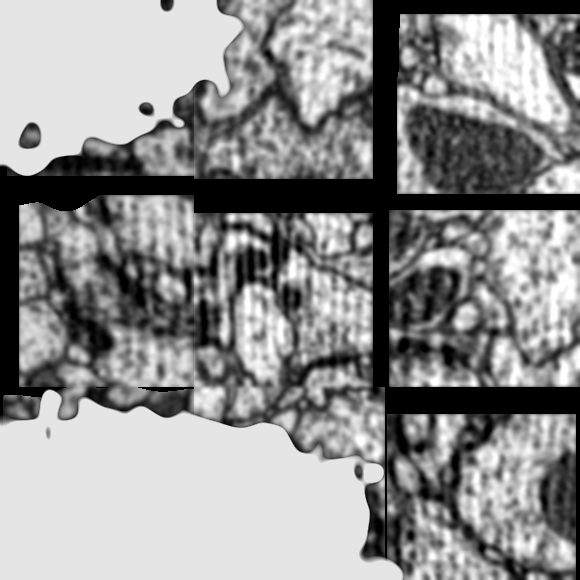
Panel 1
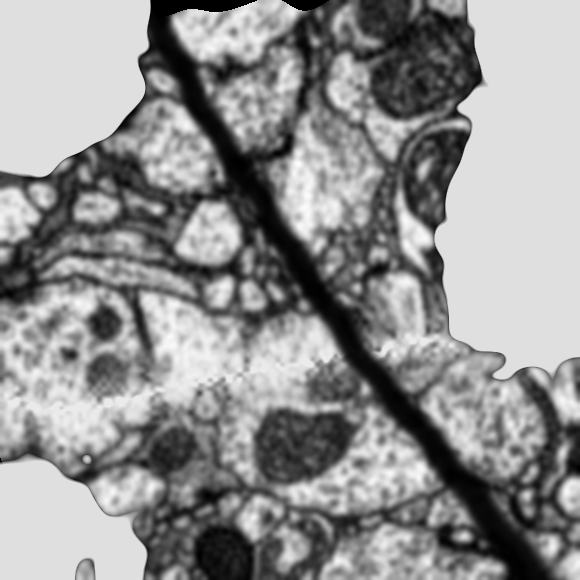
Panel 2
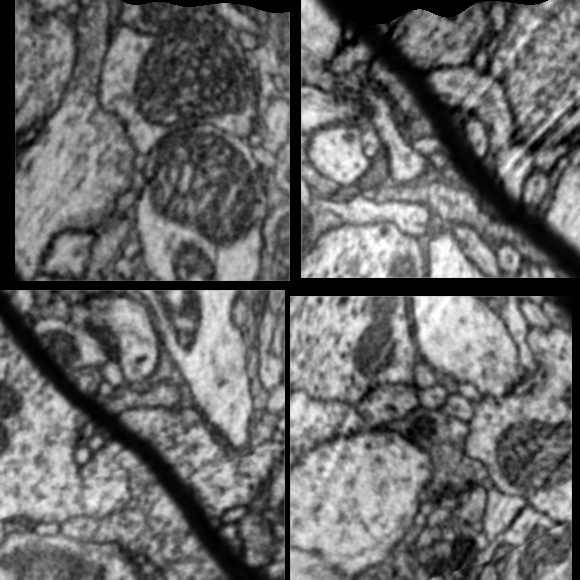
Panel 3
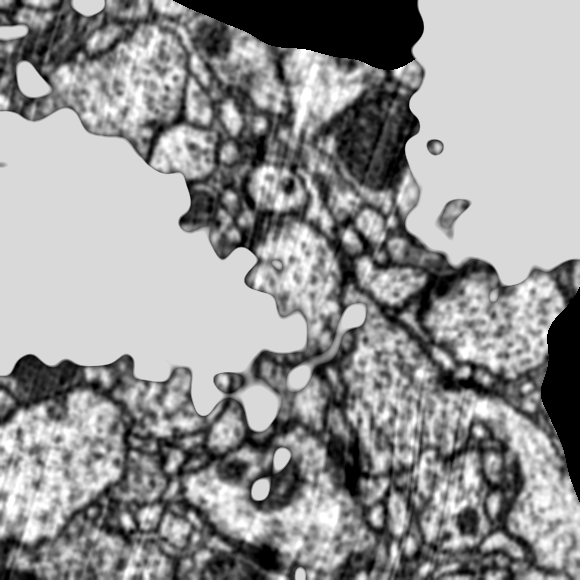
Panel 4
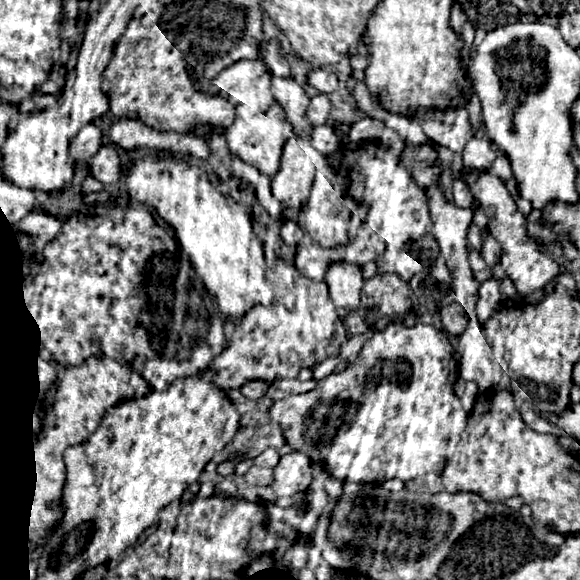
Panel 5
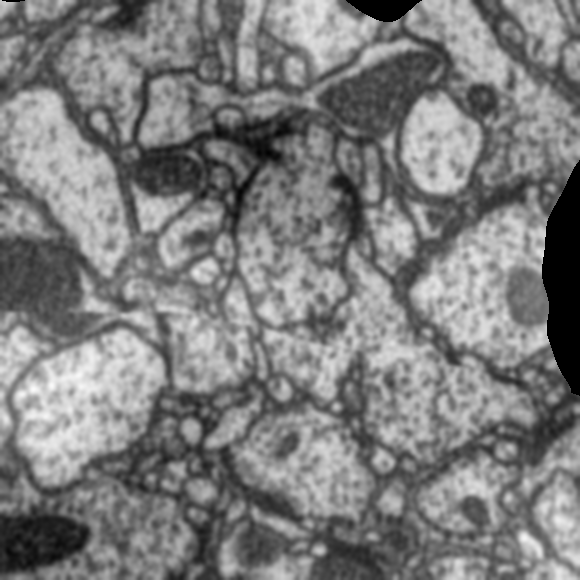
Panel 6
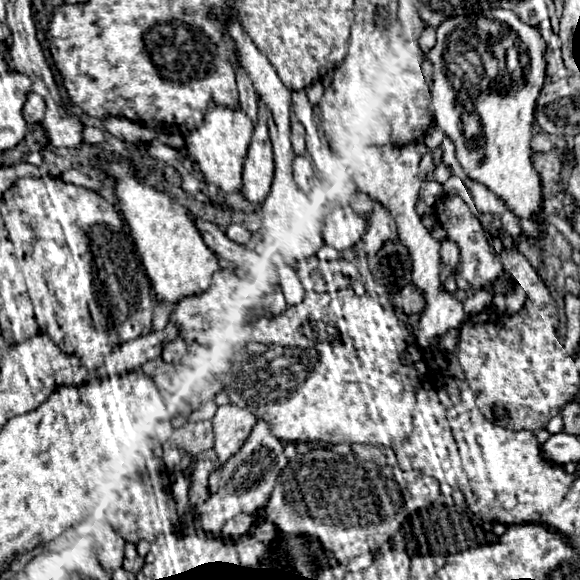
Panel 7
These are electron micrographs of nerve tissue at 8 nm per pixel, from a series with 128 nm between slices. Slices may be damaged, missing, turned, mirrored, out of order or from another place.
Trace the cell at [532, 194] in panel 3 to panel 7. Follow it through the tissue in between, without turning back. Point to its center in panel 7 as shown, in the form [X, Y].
[298, 132]

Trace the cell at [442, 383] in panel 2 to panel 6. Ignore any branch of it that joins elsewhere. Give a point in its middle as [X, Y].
[464, 499]

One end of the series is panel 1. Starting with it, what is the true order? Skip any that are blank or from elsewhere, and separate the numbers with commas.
1, 6, 4, 5, 7, 3, 2

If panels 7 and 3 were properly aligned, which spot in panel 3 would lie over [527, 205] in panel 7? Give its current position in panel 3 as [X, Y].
[227, 379]

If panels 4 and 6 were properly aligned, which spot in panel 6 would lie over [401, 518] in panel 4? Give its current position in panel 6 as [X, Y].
[399, 478]

